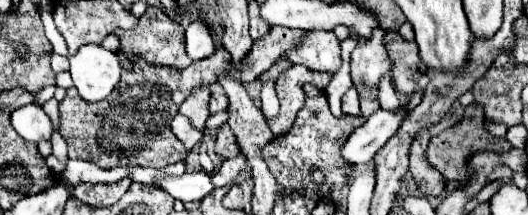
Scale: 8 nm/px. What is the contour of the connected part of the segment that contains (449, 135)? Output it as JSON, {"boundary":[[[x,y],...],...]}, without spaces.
{"boundary":[[[472,103],[466,107],[464,119],[460,123],[456,123],[454,127],[450,127],[450,129],[446,129],[440,135],[430,139],[430,145],[426,149],[426,159],[434,169],[438,169],[444,175],[444,179],[464,183],[468,179],[464,163],[472,153],[476,153],[476,151],[498,151],[498,153],[502,153],[502,151],[510,151],[510,149],[512,149],[512,145],[504,137],[496,137],[484,127],[482,107],[478,103]]]}

